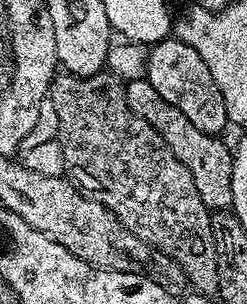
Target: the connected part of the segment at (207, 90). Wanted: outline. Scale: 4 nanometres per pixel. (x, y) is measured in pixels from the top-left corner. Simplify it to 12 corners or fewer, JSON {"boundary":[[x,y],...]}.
{"boundary":[[170,38],[145,76],[203,134],[230,127],[227,102],[199,50]]}

